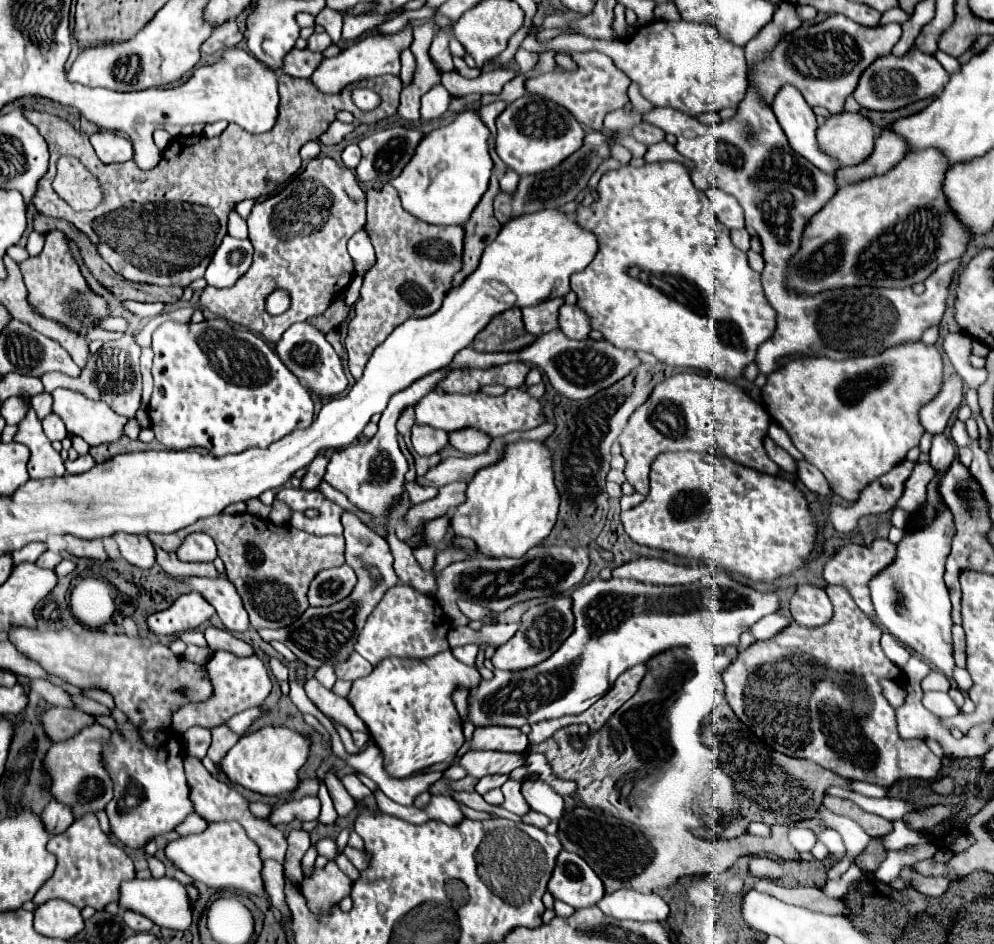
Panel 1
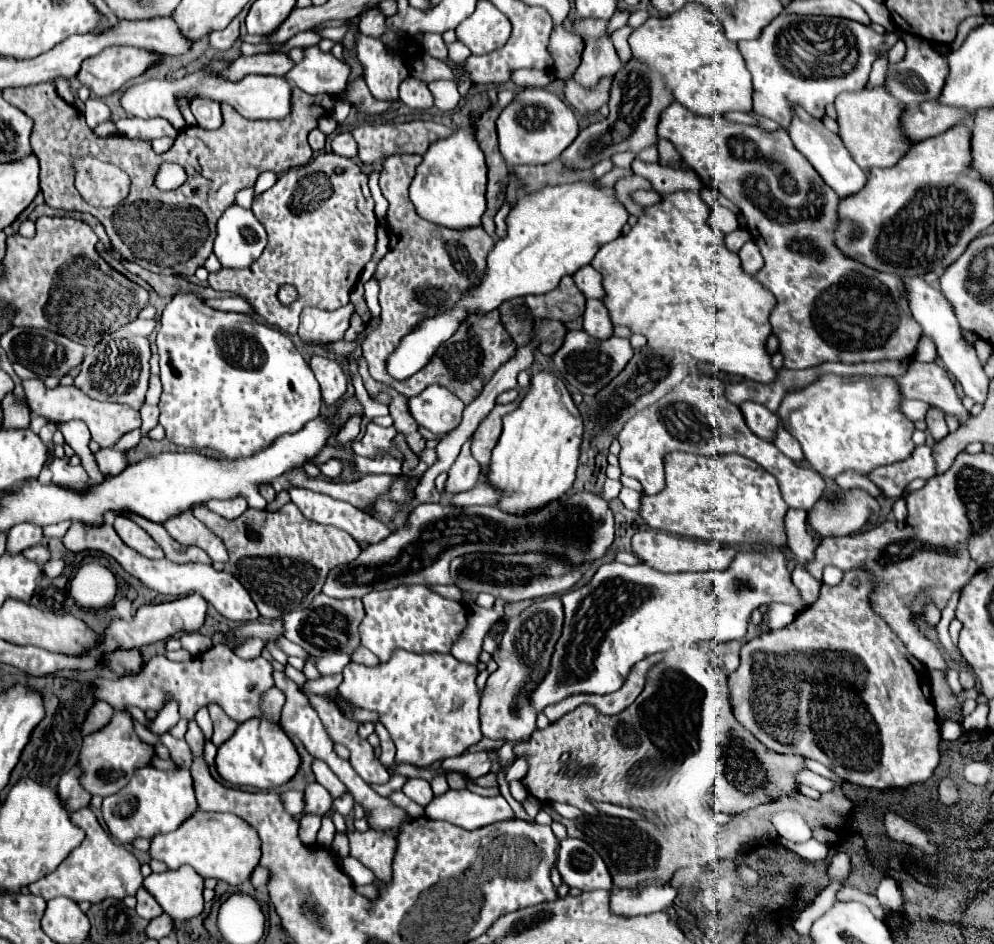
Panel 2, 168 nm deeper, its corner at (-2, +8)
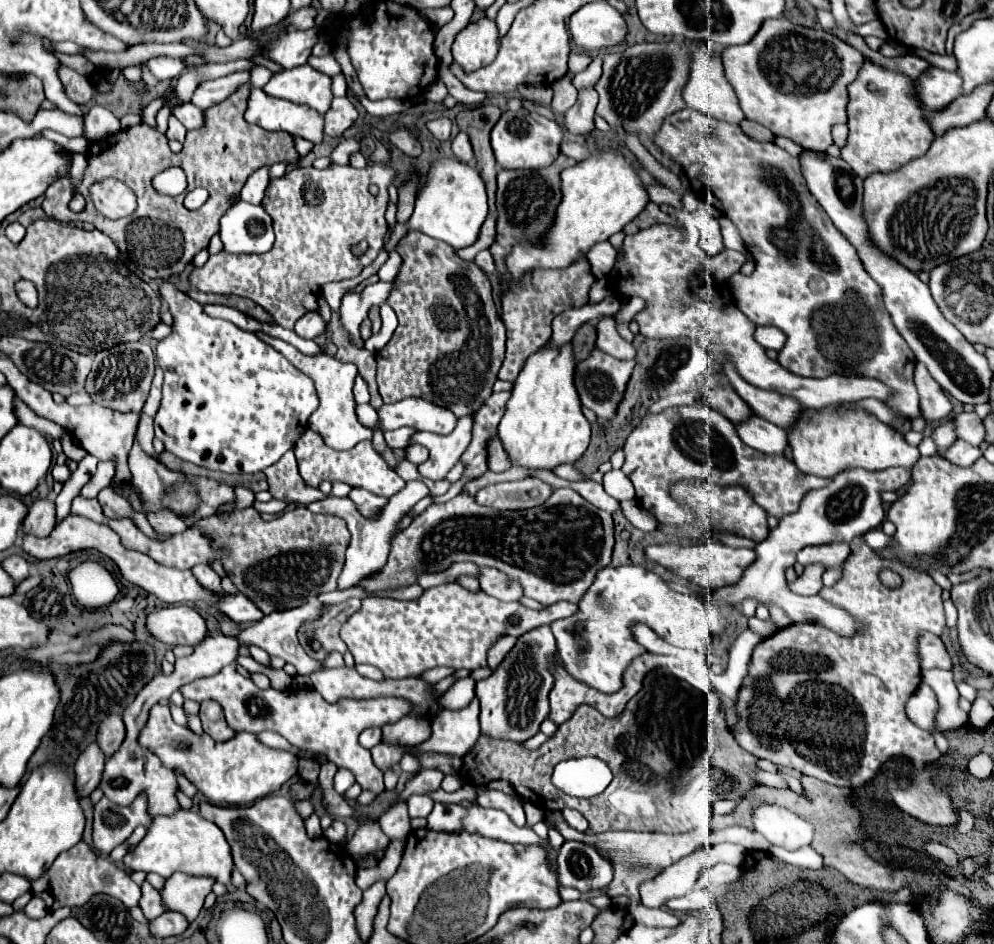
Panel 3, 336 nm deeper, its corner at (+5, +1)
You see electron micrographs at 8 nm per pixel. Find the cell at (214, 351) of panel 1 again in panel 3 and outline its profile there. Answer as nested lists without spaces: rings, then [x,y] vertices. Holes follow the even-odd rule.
[[[163,282],[159,286],[161,298],[169,304],[169,310],[173,314],[173,332],[159,342],[155,356],[157,356],[157,364],[163,368],[165,372],[165,382],[163,382],[163,400],[161,400],[161,408],[155,416],[155,436],[165,444],[165,450],[173,452],[175,456],[193,462],[197,466],[209,468],[209,470],[221,470],[221,472],[261,472],[267,466],[275,464],[289,448],[295,446],[295,442],[301,438],[301,434],[307,430],[309,426],[309,416],[313,414],[313,410],[317,408],[317,392],[315,386],[311,382],[309,376],[305,376],[303,372],[295,370],[295,366],[291,366],[291,362],[287,362],[287,358],[283,358],[283,354],[279,354],[275,348],[267,346],[265,342],[261,342],[253,332],[245,332],[241,328],[237,328],[233,322],[227,320],[217,320],[211,318],[207,314],[203,314],[203,306],[199,302],[195,302],[193,298],[189,298],[185,292],[181,292],[175,284],[171,282]]]

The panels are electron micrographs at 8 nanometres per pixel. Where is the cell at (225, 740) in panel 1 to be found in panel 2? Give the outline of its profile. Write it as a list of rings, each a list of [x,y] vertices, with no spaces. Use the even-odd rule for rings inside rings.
[[[210,705],[208,709],[210,709],[212,723],[214,723],[214,737],[212,737],[212,743],[218,747],[218,745],[222,745],[226,739],[230,739],[230,735],[236,731],[238,723],[234,723],[220,707]]]

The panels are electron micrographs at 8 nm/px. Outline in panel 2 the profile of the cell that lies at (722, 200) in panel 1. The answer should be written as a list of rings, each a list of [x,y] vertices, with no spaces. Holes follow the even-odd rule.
[[[714,207],[710,211],[710,225],[722,233],[730,233],[738,229],[738,219],[728,207]]]

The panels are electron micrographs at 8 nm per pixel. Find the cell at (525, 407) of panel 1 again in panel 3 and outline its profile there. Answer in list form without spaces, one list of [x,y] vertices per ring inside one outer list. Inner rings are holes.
[[[405,398],[395,404],[383,404],[377,414],[385,430],[411,426],[435,434],[449,434],[457,422],[455,414],[439,406],[431,406],[431,402],[423,402],[421,398]]]

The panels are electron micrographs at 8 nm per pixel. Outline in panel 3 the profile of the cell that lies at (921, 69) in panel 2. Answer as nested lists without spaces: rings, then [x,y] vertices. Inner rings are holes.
[[[929,68],[917,78],[917,94],[925,108],[945,110],[955,98],[963,94],[963,80],[957,72]]]

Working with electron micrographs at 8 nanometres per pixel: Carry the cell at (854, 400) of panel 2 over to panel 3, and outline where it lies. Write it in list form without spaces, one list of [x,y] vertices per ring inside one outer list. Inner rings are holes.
[[[839,406],[827,410],[805,410],[797,424],[789,430],[789,446],[793,462],[805,474],[831,478],[845,468],[865,468],[865,470],[885,470],[891,466],[907,466],[919,460],[917,446],[911,446],[901,432],[891,430],[891,426],[863,414],[863,410],[849,412]]]

